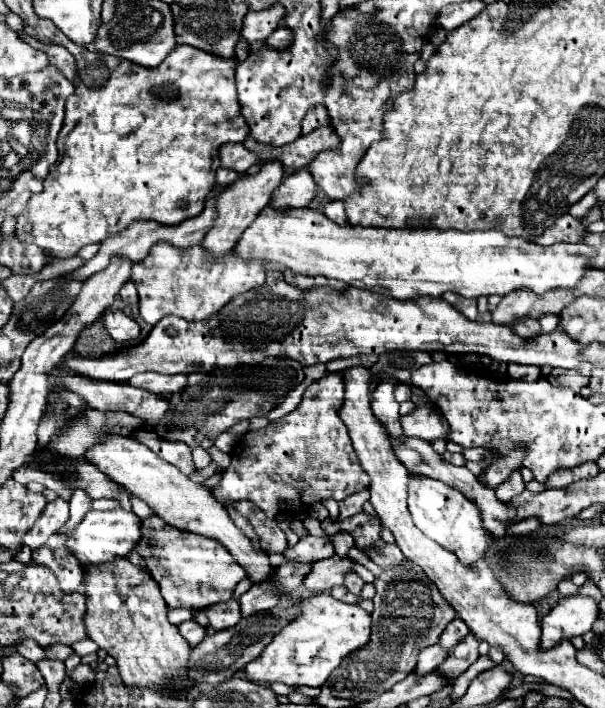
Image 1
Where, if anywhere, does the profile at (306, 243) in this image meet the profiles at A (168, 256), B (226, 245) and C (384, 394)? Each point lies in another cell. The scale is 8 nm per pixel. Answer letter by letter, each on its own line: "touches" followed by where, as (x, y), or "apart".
A: touches (248, 258)
B: touches (248, 226)
C: apart

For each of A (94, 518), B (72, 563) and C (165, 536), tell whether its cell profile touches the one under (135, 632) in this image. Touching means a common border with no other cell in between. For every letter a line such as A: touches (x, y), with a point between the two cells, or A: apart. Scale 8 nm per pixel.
A: touches (105, 561)
B: touches (85, 578)
C: touches (159, 587)

